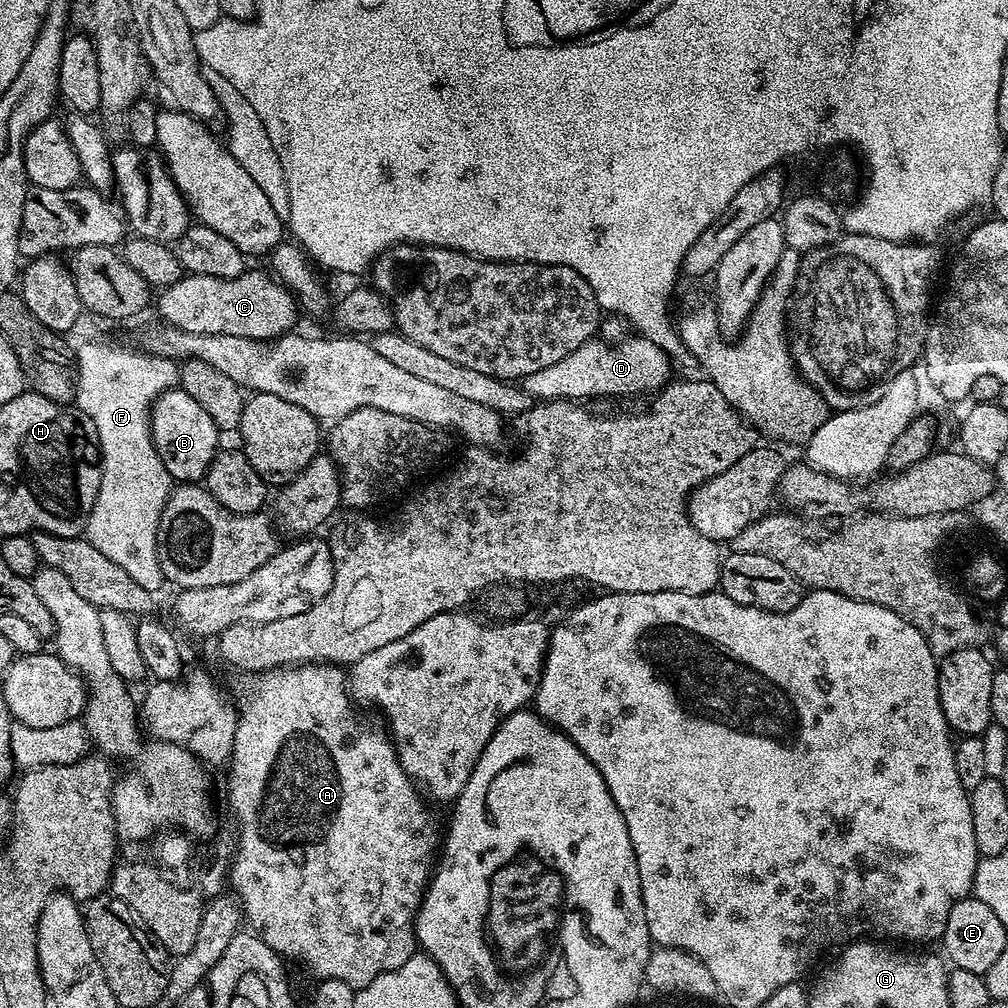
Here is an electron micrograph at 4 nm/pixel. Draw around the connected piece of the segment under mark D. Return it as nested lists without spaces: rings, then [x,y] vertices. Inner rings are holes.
[[[632,334],[615,342],[609,342],[603,338],[587,340],[582,346],[578,346],[578,350],[570,350],[570,354],[566,354],[566,358],[554,362],[554,366],[545,366],[543,370],[538,370],[536,373],[524,377],[522,387],[527,396],[531,396],[538,402],[546,400],[592,402],[588,400],[594,399],[595,396],[634,396],[638,392],[655,394],[669,383],[673,376],[674,365],[668,353],[658,346],[654,346],[654,342],[650,342],[645,336]]]

